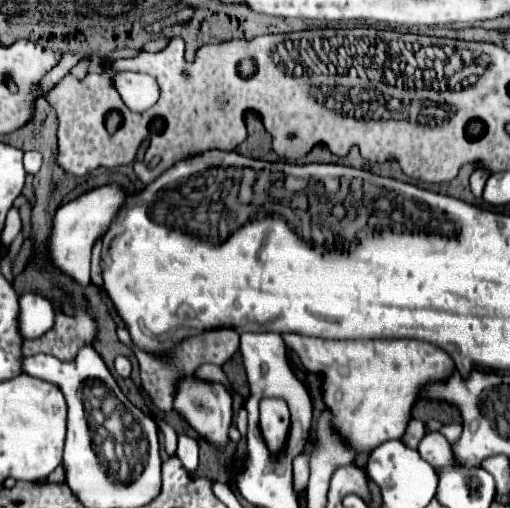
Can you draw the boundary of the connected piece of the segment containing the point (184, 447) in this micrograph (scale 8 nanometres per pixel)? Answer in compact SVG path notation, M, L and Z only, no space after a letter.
M183 435L179 437L179 447L177 447L177 457L181 459L183 467L189 471L189 473L195 473L197 471L197 465L199 465L199 447L197 447L197 441Z

